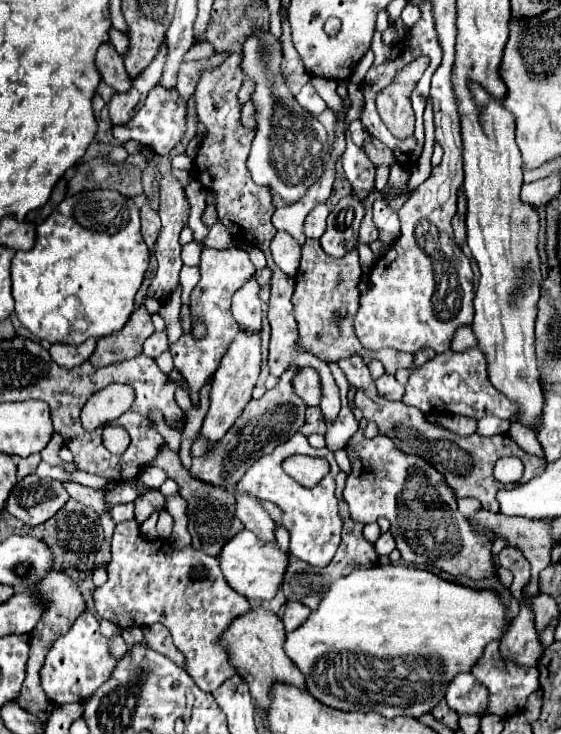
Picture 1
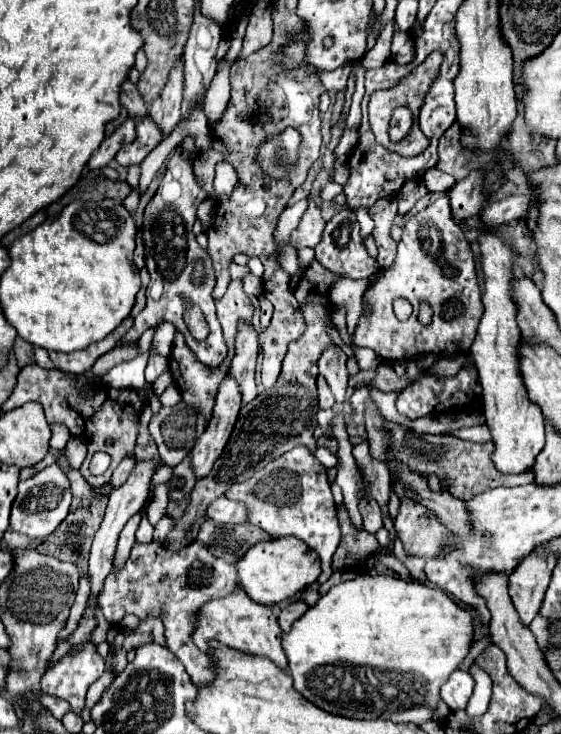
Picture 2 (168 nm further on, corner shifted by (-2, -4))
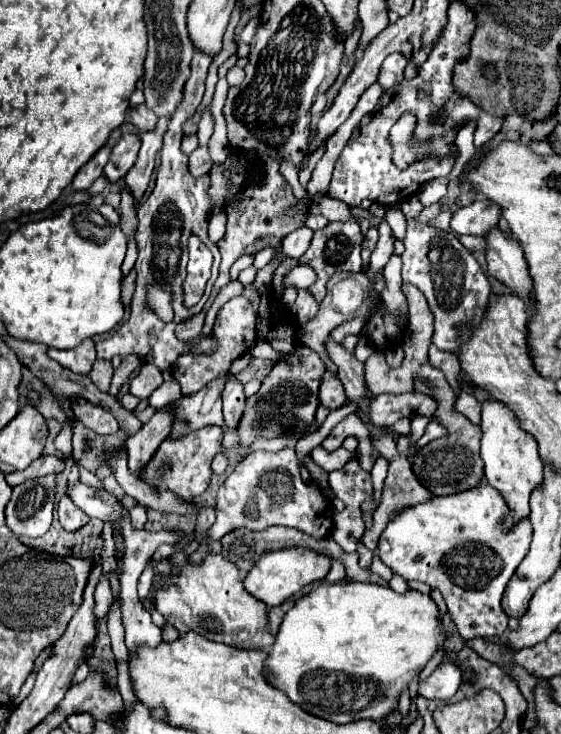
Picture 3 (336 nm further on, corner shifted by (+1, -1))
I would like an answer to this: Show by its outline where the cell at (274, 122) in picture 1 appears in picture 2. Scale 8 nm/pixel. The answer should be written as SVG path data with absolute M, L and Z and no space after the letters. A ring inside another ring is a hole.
M284 130L278 138L268 140L266 144L260 146L260 166L274 178L284 178L296 162L298 156L298 146L300 146L300 134L296 130Z

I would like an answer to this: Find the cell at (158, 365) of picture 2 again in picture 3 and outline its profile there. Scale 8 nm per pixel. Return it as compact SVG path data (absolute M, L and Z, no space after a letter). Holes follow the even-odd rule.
M147 363L141 367L141 371L137 373L137 377L131 381L129 393L143 399L149 397L159 385L163 383L163 373L159 367L155 367L153 363Z

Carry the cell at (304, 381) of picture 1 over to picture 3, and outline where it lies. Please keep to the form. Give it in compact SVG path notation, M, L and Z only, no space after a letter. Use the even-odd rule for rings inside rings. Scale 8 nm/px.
M325 373L321 379L321 389L319 389L319 401L323 407L327 407L329 411L341 407L347 399L345 399L345 389L341 385L341 381L333 375L333 373Z

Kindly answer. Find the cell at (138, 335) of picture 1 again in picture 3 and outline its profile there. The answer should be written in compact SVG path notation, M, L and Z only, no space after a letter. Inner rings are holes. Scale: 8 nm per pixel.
M97 359L93 363L93 369L89 373L89 379L95 383L95 387L103 393L109 391L109 385L111 385L111 379L113 379L113 367L111 367L111 361L103 361L103 359Z

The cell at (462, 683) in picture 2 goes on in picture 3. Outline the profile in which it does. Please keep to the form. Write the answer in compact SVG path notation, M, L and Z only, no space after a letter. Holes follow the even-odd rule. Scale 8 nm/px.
M439 665L431 677L421 683L417 687L417 693L421 697L427 697L427 699L441 699L441 701L449 701L461 687L463 679L461 679L461 671L457 665Z

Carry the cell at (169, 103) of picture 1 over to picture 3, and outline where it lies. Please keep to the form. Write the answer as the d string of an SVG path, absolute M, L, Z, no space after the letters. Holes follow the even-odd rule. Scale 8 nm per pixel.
M129 133L119 139L119 143L113 147L109 163L105 165L105 171L103 171L111 183L125 177L125 173L135 165L139 147L141 147L141 137L137 133Z

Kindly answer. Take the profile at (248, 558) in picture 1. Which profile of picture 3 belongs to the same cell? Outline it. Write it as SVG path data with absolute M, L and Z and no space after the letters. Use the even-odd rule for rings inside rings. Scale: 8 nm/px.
M307 547L273 549L273 551L263 551L263 555L255 561L251 571L247 573L243 585L253 597L257 597L263 603L267 603L269 607L273 607L273 605L283 603L285 599L289 599L297 591L301 591L305 585L323 579L329 569L331 569L331 559L323 553L311 551Z

